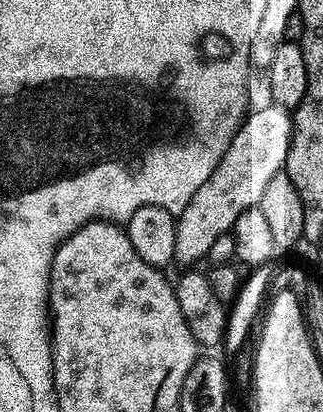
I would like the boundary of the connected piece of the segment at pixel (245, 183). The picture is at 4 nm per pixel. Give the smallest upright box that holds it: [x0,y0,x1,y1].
[174,106,292,265]

